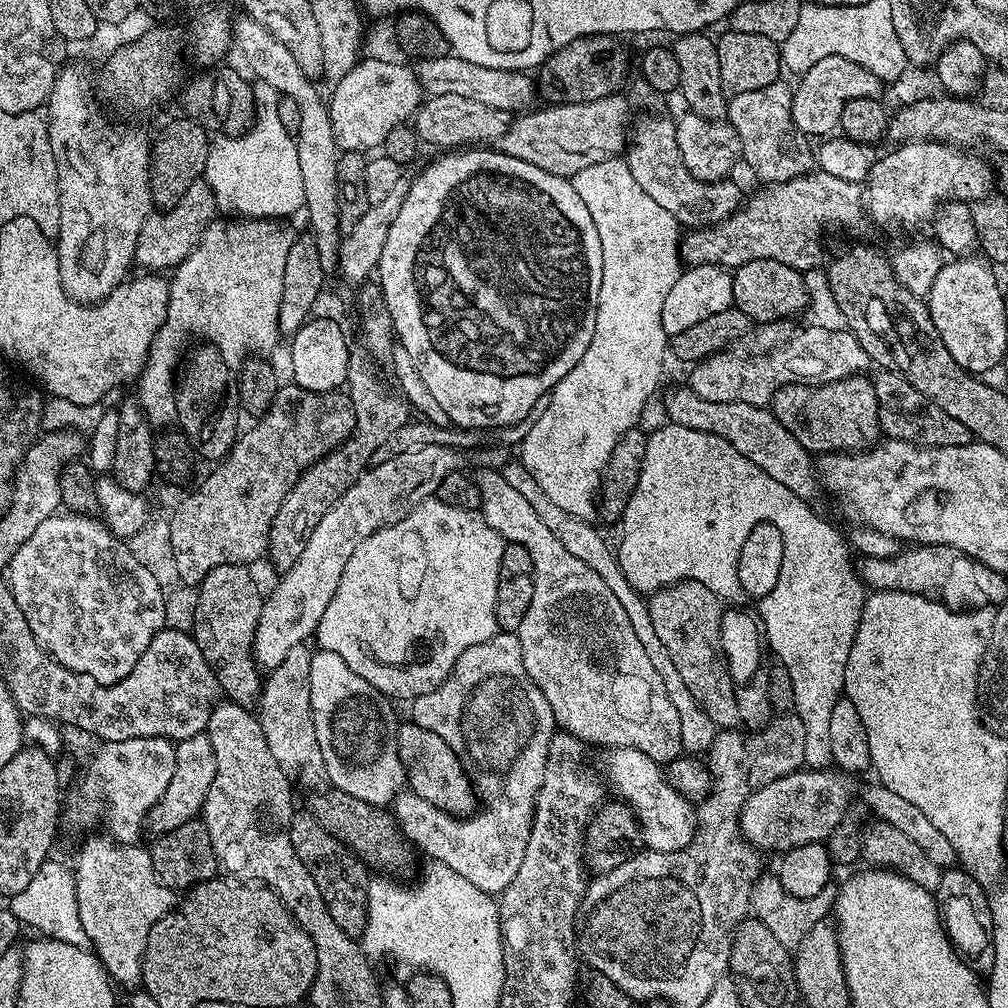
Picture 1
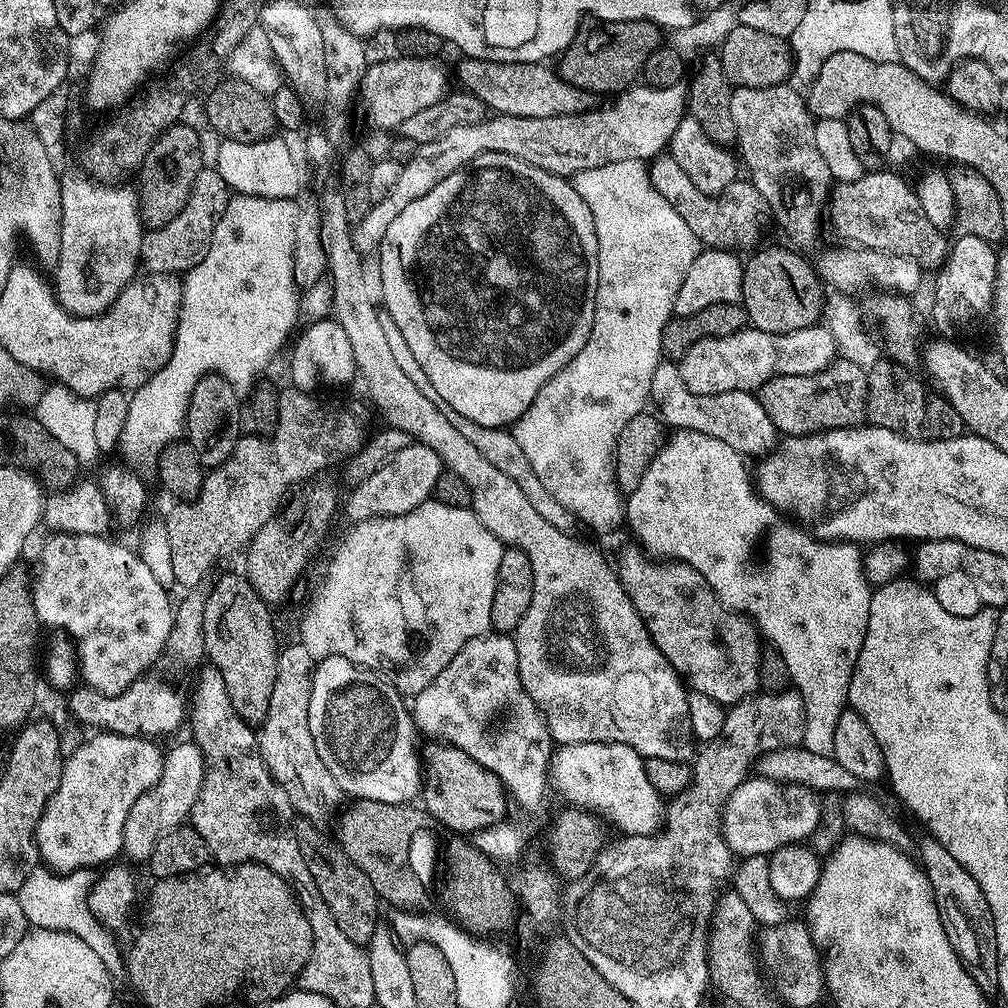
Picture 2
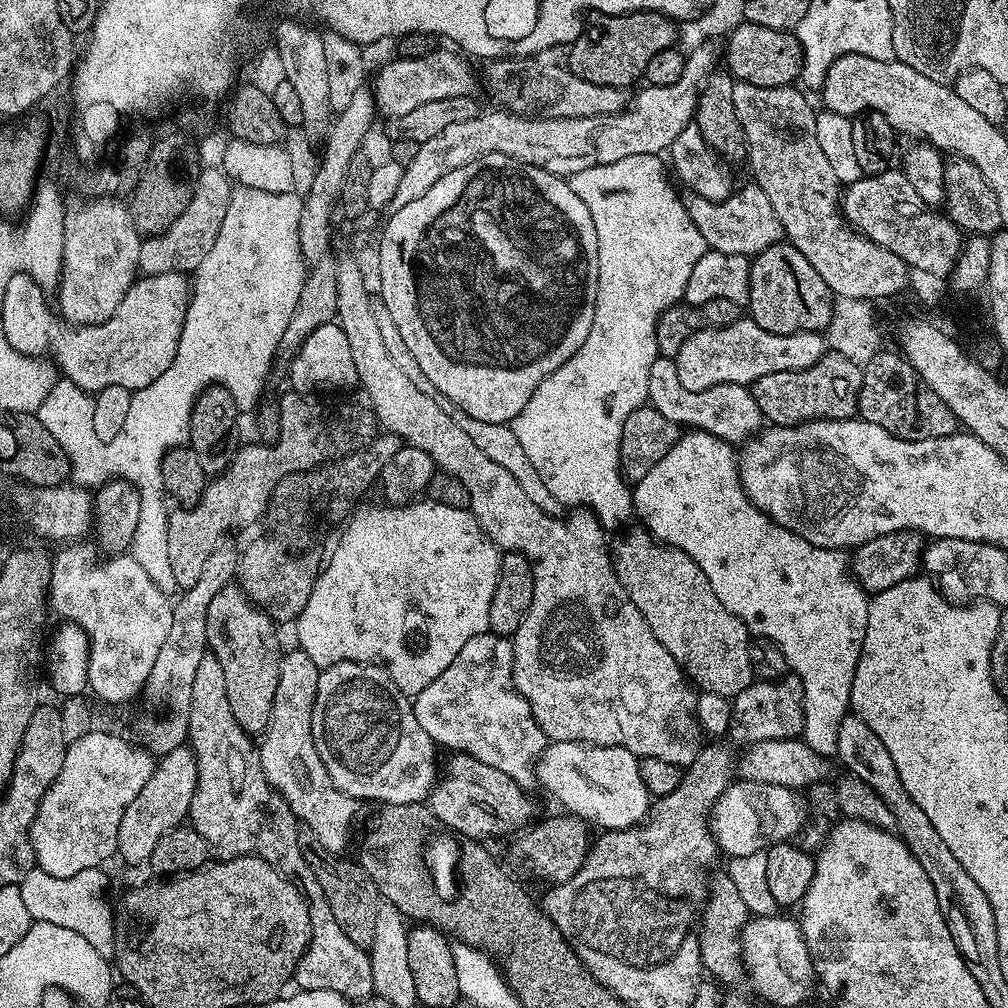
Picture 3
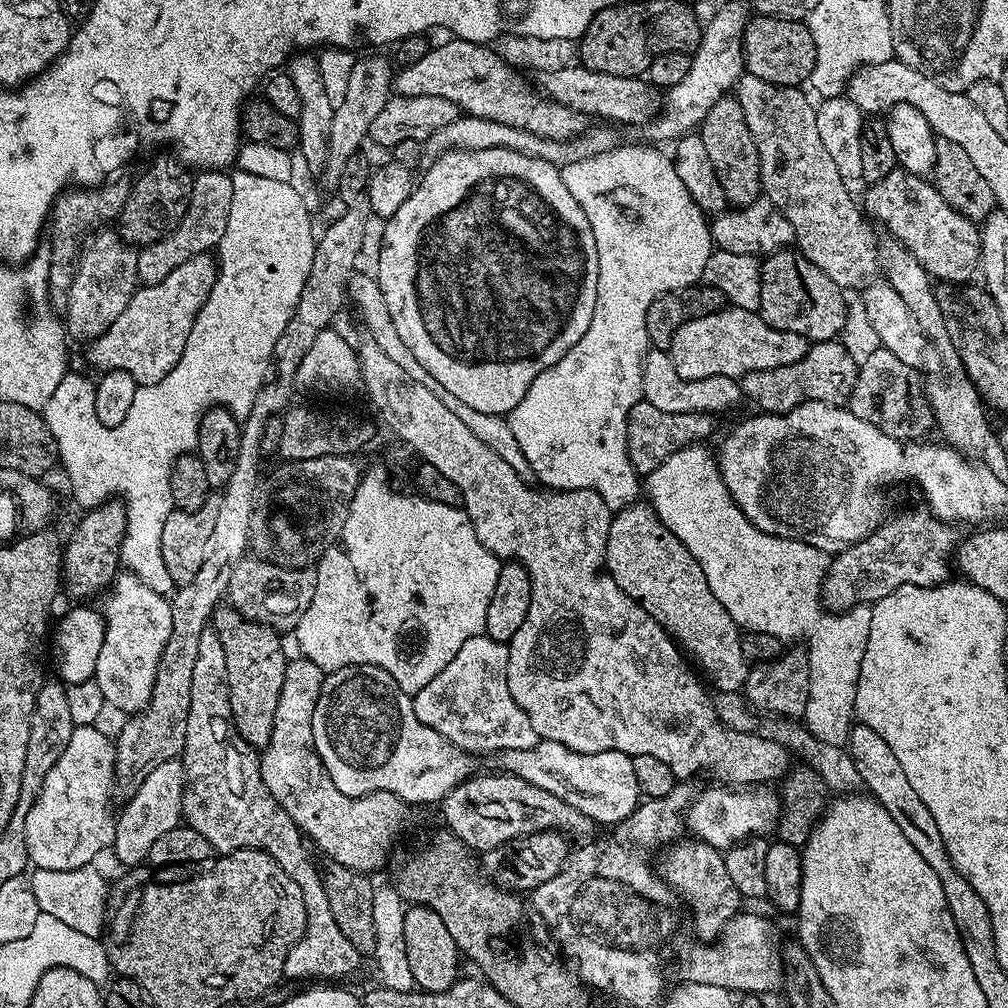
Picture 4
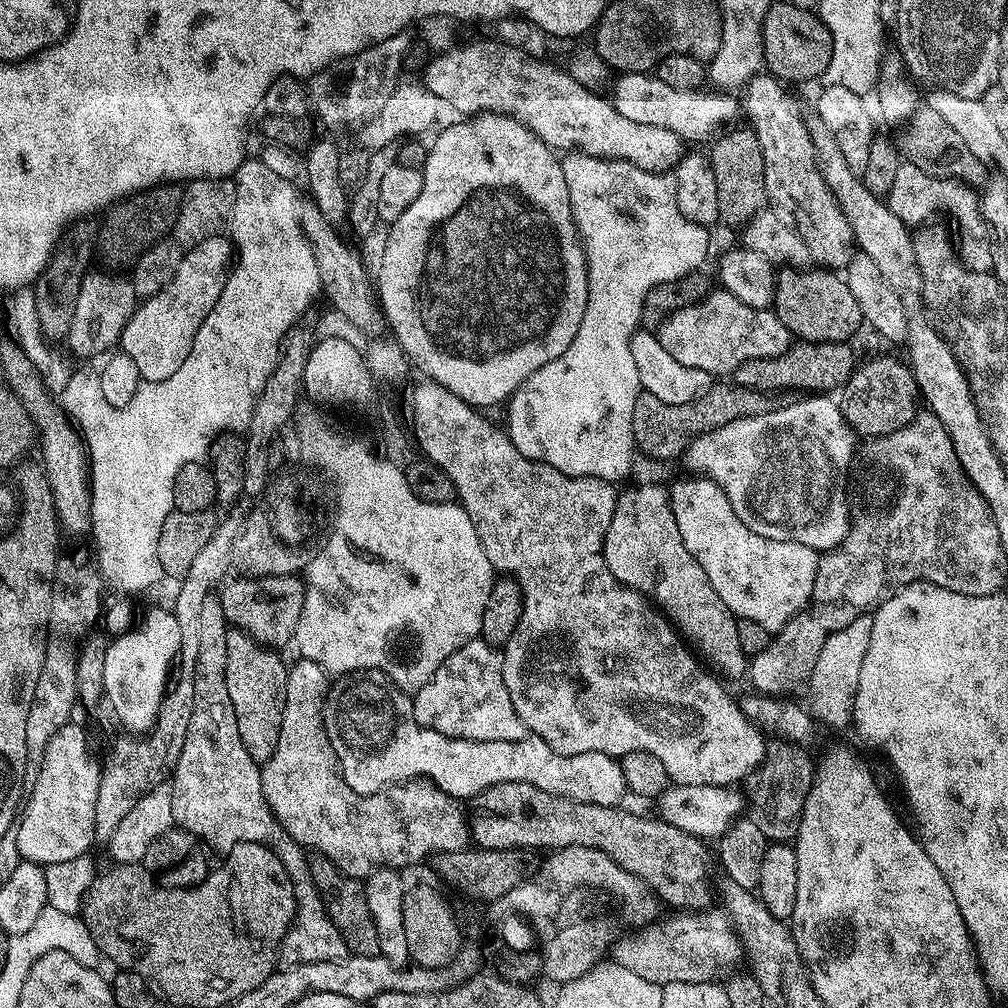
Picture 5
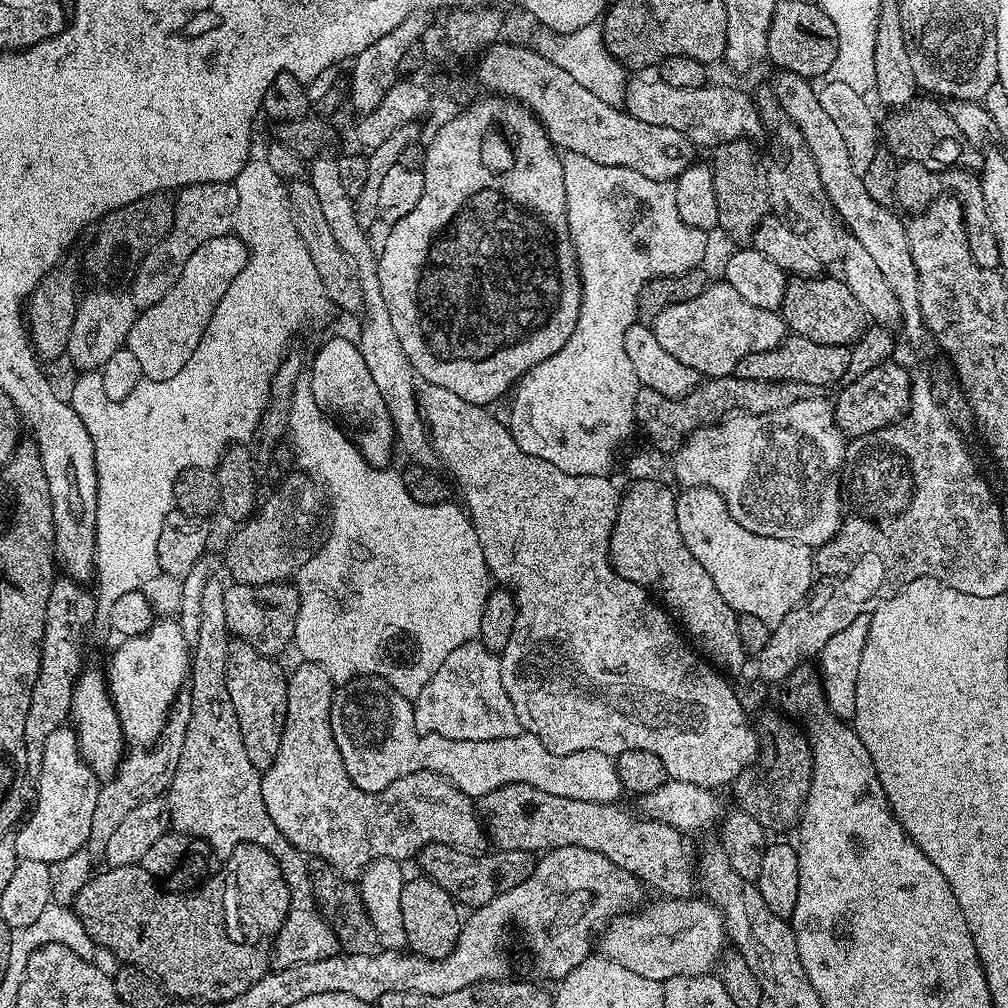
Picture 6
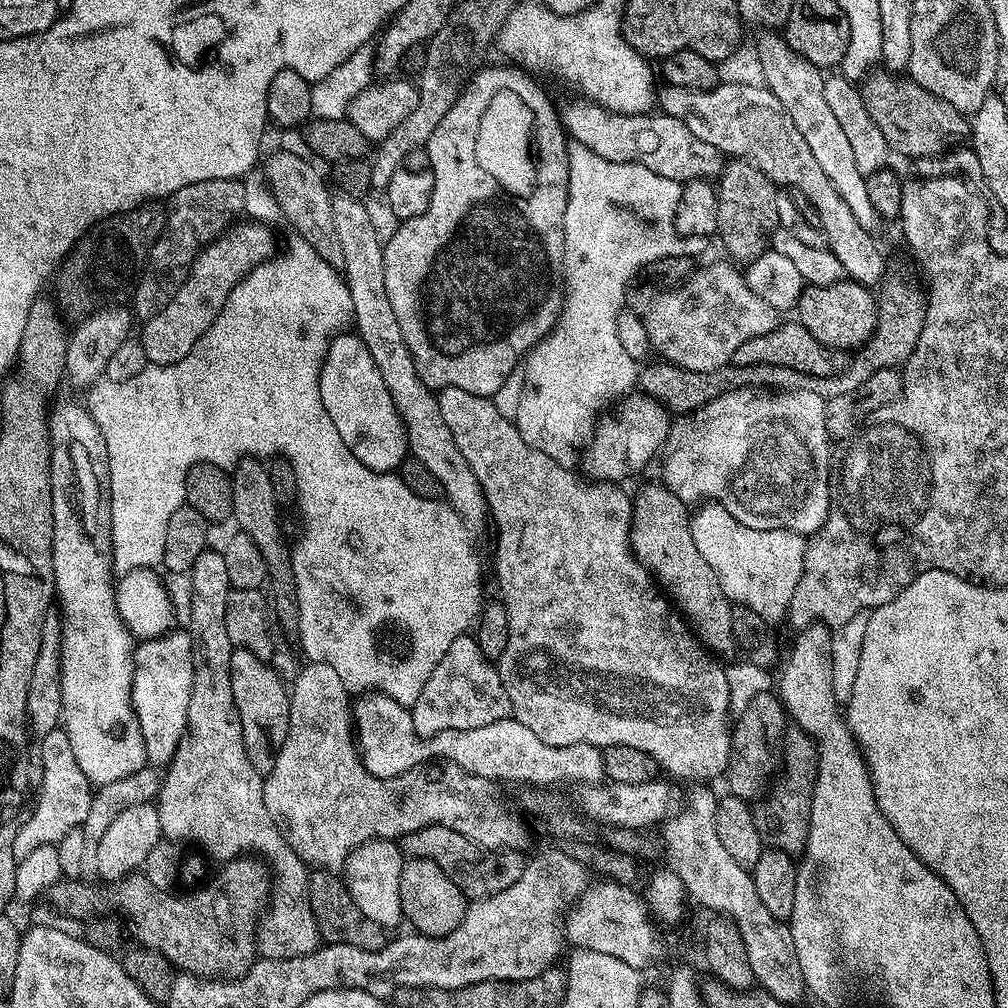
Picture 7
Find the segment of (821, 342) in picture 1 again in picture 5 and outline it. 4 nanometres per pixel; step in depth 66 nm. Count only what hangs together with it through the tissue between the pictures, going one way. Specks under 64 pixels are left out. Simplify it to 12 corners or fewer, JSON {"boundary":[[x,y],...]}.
{"boundary":[[713,290],[658,330],[682,366],[727,377],[794,337],[768,308]]}

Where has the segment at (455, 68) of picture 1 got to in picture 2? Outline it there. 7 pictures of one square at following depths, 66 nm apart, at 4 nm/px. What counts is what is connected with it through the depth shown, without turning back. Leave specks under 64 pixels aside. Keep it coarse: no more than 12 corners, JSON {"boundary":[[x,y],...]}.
{"boundary":[[461,61],[459,87],[501,116],[593,107],[547,63]]}

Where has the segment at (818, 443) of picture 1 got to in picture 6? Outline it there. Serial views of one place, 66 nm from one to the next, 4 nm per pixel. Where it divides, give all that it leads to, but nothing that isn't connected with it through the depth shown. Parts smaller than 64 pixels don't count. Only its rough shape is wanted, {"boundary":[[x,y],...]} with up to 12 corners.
{"boundary":[[788,334],[746,354],[735,375],[806,382],[824,390],[847,377],[849,345]]}

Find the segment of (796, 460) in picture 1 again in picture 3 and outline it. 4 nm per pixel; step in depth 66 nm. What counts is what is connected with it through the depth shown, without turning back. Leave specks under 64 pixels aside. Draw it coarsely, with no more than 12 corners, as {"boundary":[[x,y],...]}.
{"boundary":[[657,357],[649,405],[681,428],[733,446],[764,424],[751,389],[690,391],[673,357]]}

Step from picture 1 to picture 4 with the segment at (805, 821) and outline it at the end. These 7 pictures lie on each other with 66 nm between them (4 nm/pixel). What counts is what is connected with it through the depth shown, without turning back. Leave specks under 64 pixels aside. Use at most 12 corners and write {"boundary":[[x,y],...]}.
{"boundary":[[712,786],[686,813],[721,850],[777,827],[768,786]]}

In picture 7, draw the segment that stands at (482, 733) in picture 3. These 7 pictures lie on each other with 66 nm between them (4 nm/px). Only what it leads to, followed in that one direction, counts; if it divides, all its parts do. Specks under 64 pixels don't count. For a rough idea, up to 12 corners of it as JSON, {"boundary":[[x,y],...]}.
{"boundary":[[475,635],[454,638],[418,702],[425,738],[512,716]]}

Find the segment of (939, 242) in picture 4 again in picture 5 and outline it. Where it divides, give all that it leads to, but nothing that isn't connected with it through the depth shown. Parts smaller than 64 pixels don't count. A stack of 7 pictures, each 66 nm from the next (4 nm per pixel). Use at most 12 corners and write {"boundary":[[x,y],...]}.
{"boundary":[[901,162],[888,209],[906,225],[956,219],[954,248],[992,272],[992,234],[971,187]]}

